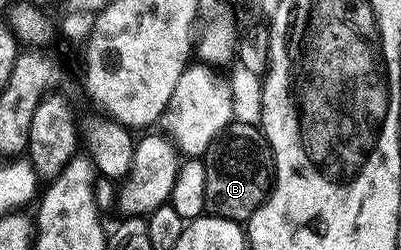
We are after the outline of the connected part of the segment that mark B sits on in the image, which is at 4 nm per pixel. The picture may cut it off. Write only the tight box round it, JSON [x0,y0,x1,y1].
[202,121,274,224]

